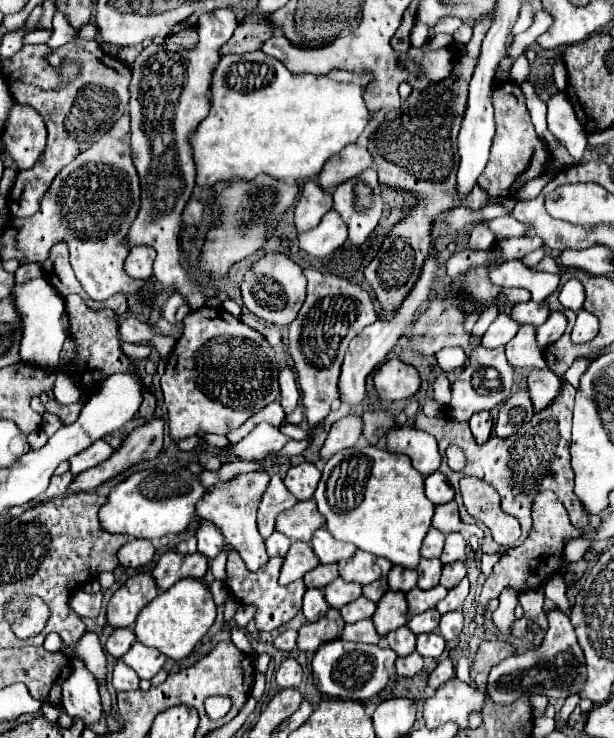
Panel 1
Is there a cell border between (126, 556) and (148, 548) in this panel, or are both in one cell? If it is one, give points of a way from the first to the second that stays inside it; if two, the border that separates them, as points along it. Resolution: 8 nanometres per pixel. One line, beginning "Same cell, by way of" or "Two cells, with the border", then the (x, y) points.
Same cell, by way of (133, 548)

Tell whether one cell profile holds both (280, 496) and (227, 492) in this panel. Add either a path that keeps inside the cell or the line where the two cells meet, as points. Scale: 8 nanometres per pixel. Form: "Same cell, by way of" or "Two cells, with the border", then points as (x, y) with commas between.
Two cells, with the border (265, 540), (258, 531), (257, 511), (260, 501), (270, 484), (271, 477)

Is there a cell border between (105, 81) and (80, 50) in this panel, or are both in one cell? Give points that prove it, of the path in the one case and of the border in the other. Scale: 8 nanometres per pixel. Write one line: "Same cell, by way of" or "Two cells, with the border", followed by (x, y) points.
Same cell, by way of (94, 64)

